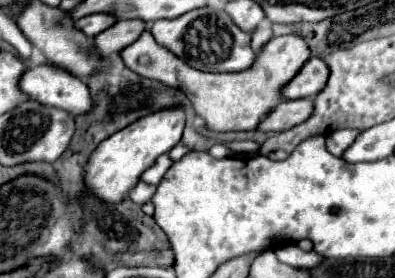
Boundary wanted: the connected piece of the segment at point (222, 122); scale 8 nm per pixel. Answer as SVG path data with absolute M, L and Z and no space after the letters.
M144 30L136 42L132 42L120 52L120 56L124 58L124 64L142 78L150 78L182 90L192 102L194 112L206 122L208 130L234 132L234 130L256 130L260 118L264 118L268 110L272 110L272 106L282 100L280 88L286 82L290 82L296 76L296 72L304 66L304 62L310 58L310 50L306 40L296 34L278 36L264 46L252 70L232 74L208 74L190 68L184 60L176 58L176 54L172 54L168 48L154 42L150 30Z

